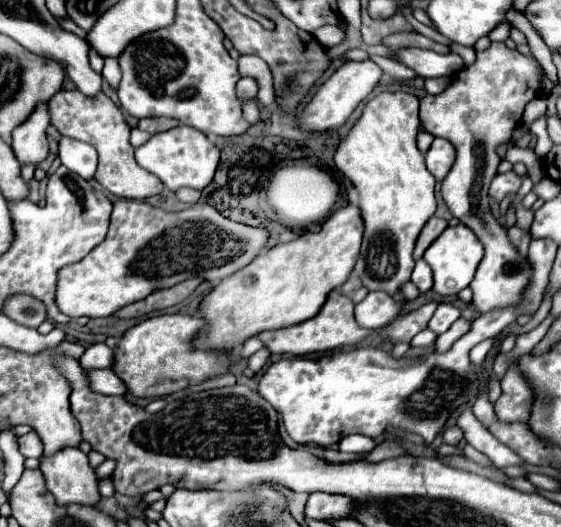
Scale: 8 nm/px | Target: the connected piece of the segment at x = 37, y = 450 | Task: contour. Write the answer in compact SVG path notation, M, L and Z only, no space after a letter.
M29 431L27 435L19 437L19 451L23 457L41 459L43 457L43 443L41 443L39 435L35 431Z

